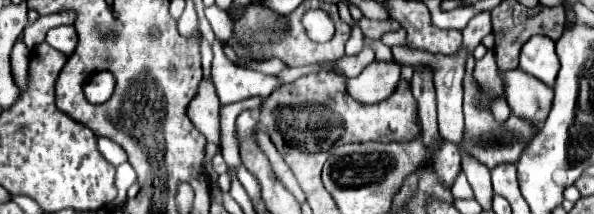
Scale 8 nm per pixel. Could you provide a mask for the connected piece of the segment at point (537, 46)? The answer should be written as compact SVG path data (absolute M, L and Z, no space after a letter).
M530 38L520 52L520 70L526 74L536 76L542 80L546 86L554 86L556 74L558 74L558 64L556 64L556 52L554 52L554 42L550 38Z

